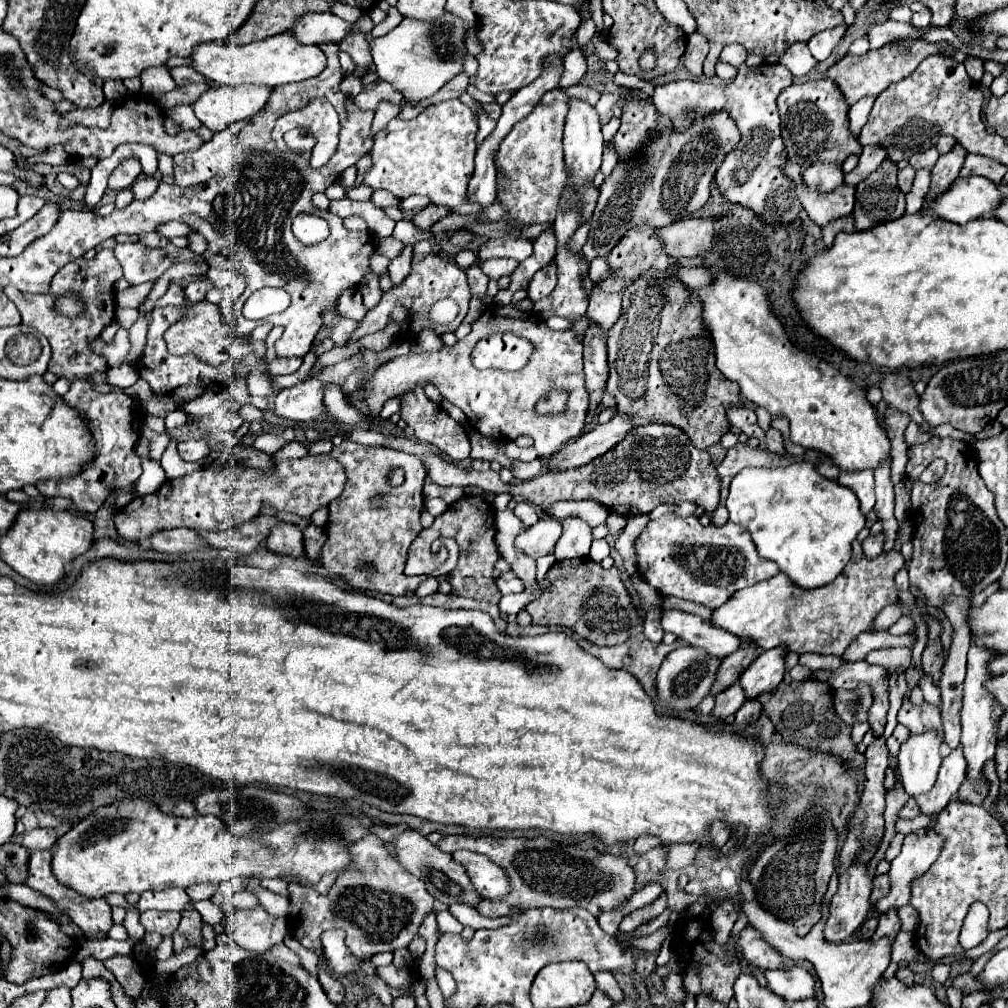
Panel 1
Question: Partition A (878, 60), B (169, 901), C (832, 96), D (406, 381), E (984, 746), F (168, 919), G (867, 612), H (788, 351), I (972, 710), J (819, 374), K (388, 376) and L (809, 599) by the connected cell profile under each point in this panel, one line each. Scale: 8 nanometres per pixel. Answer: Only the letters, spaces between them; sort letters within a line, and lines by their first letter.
A
B
C
D K
E I
F
G L
H J

